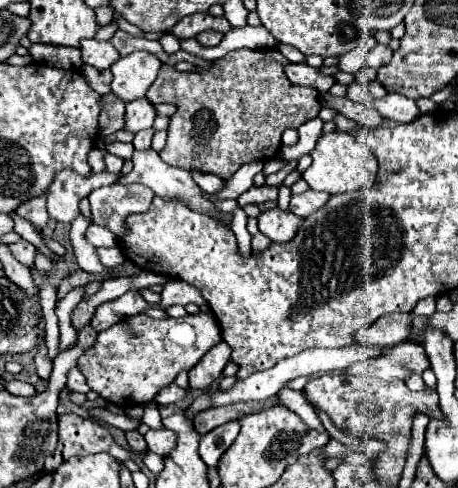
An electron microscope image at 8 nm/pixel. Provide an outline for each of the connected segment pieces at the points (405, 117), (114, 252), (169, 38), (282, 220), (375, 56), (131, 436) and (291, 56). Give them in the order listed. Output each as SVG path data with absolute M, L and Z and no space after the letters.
M387 93L383 99L373 99L369 97L365 101L367 107L373 107L375 111L379 111L383 117L389 117L393 121L399 121L399 123L409 123L409 121L415 121L421 113L419 113L419 107L413 99L407 99L407 97L401 97L399 93Z
M99 247L99 257L101 257L101 263L105 267L119 267L123 261L125 261L125 255L121 253L119 247L113 247L113 249L105 249L105 247Z
M165 33L165 35L159 39L159 43L163 45L163 49L165 49L167 55L173 55L173 53L179 51L179 39L173 37L171 33Z
M279 207L259 215L259 231L265 233L275 243L291 241L299 229L299 223L301 219L297 219L297 215L283 211Z
M375 45L375 47L367 53L367 67L379 69L379 67L387 65L391 55L393 55L393 51L391 51L387 45Z
M127 431L127 433L125 433L125 439L127 439L129 447L135 449L135 451L147 449L147 443L145 443L145 439L143 439L143 435L141 435L139 431Z
M277 45L277 51L287 59L287 61L291 61L291 63L301 63L303 61L303 53L301 51L297 51L297 49L293 49L293 47L289 47L289 45Z

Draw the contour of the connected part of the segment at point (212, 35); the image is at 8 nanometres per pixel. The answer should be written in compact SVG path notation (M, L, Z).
M201 31L197 35L197 41L205 47L213 47L213 45L221 43L221 39L223 39L223 33L219 33L219 31Z

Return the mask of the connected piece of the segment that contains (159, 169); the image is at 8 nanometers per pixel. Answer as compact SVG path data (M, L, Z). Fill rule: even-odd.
M135 149L133 151L133 171L129 175L125 175L121 179L121 183L141 183L141 185L149 187L155 195L161 195L161 197L167 197L167 199L177 199L177 201L185 203L189 209L205 213L209 217L215 217L213 211L217 211L217 207L203 197L203 191L199 189L199 185L193 181L188 171L168 165L153 149L145 149L145 151Z

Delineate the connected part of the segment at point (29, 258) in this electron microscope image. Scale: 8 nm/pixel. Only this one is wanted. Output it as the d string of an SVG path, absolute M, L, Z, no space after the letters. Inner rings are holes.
M21 239L21 241L17 241L17 243L11 243L9 245L9 251L13 253L13 257L19 261L19 263L23 263L23 265L33 265L33 259L35 259L35 255L37 255L37 249L29 243L29 241L25 241L25 239Z

